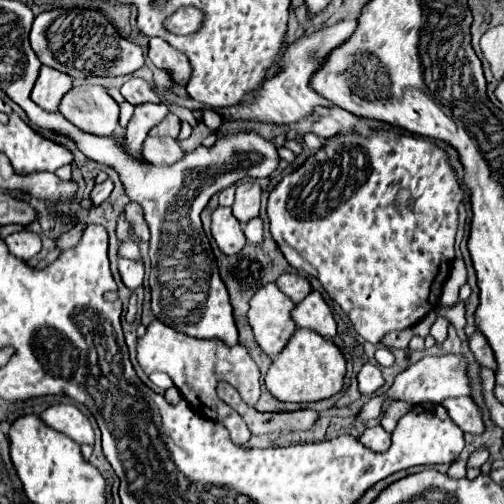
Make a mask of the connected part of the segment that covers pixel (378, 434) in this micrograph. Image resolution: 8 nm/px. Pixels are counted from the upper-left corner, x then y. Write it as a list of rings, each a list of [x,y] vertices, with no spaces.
[[[372,427],[360,435],[360,441],[372,451],[386,451],[390,447],[390,433],[382,427]]]

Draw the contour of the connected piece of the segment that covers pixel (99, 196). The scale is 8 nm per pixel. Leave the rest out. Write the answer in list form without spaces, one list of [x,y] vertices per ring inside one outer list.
[[[107,179],[100,184],[96,184],[90,195],[94,207],[103,203],[110,196],[113,188],[114,184],[110,179]]]

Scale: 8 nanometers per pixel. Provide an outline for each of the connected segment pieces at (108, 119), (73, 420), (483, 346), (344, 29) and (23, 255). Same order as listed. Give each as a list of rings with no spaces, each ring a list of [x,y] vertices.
[[[72,87],[58,111],[78,129],[92,135],[112,135],[118,125],[118,103],[106,93],[104,87]]]
[[[64,403],[52,405],[40,417],[46,425],[68,435],[70,439],[74,439],[80,445],[94,443],[94,429],[92,429],[88,417],[74,405],[64,405]]]
[[[476,331],[476,333],[470,337],[468,345],[470,345],[470,351],[474,353],[476,361],[480,363],[480,367],[488,367],[488,369],[496,371],[496,359],[494,359],[494,351],[490,349],[490,345],[488,345],[486,337],[484,337],[480,331]]]
[[[356,19],[340,21],[340,23],[342,25],[322,27],[318,31],[304,33],[302,37],[298,37],[294,43],[286,47],[278,63],[278,71],[270,79],[266,79],[266,83],[262,85],[254,101],[240,103],[234,107],[222,107],[216,109],[216,113],[220,113],[220,117],[224,117],[226,121],[260,121],[260,123],[274,123],[274,125],[292,125],[312,117],[318,107],[334,107],[334,103],[328,103],[310,87],[310,79],[316,73],[316,69],[324,65],[328,53],[334,47],[340,47],[344,41],[348,41],[348,37],[352,37],[352,33],[356,31]]]
[[[20,231],[20,233],[12,233],[6,237],[6,245],[8,249],[22,261],[32,259],[36,253],[40,253],[42,249],[42,241],[38,233],[32,231]]]

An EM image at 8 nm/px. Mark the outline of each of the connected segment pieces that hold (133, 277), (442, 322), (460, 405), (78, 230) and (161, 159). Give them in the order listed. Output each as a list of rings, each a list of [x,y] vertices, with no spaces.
[[[120,257],[118,259],[118,271],[120,271],[122,283],[130,291],[134,291],[134,289],[138,289],[142,285],[142,279],[144,279],[144,265],[142,265],[142,261]]]
[[[438,317],[438,319],[434,321],[432,329],[430,329],[430,335],[434,335],[436,343],[444,343],[444,339],[446,339],[446,329],[448,329],[448,319]]]
[[[450,397],[442,401],[444,409],[452,417],[452,421],[464,431],[472,435],[484,433],[484,421],[482,421],[482,409],[474,403],[472,397]]]
[[[78,223],[72,231],[64,233],[62,237],[58,237],[58,249],[74,249],[74,247],[80,243],[80,239],[82,239],[82,231],[84,231],[84,227],[86,227],[86,225]]]
[[[148,137],[144,141],[144,159],[154,165],[174,165],[180,161],[186,153],[172,137]]]

